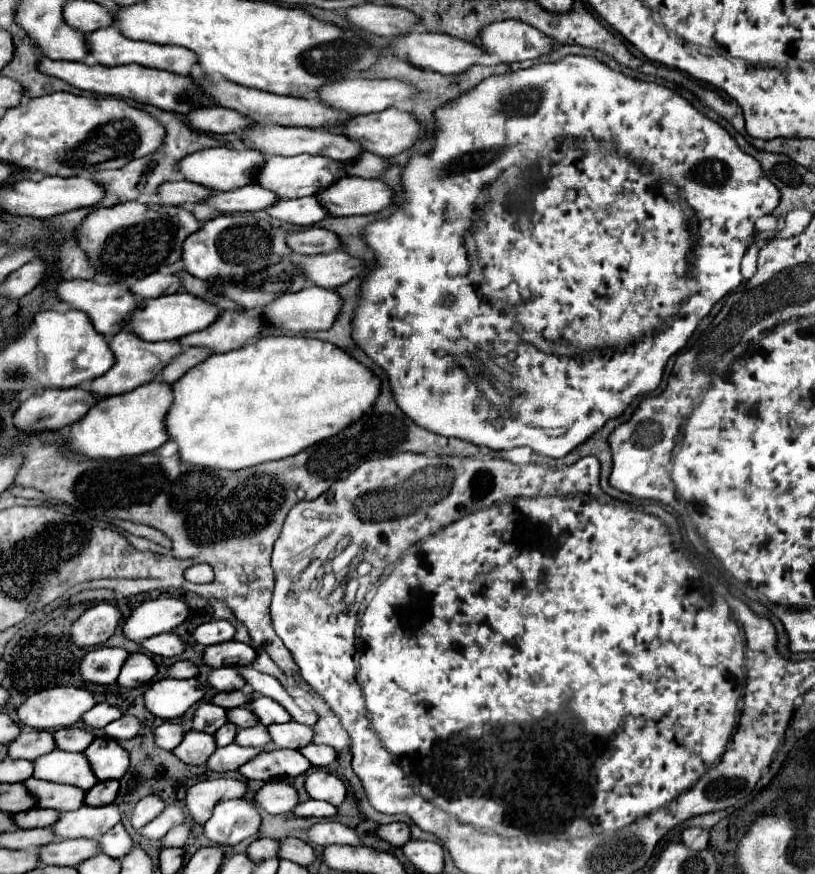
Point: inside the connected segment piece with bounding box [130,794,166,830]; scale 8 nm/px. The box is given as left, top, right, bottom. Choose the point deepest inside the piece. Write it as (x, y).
(148, 808)

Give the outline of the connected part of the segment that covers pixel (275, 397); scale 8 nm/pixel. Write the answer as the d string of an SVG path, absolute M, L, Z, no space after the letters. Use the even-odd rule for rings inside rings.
M266 336L266 338L258 338L256 342L242 346L238 350L232 352L224 352L224 354L210 354L204 362L196 364L192 370L188 370L180 380L176 380L172 384L172 392L174 392L174 402L166 414L166 432L170 436L170 440L174 440L178 444L178 454L180 454L180 462L188 462L194 466L208 466L208 468L224 468L224 470L242 470L248 466L256 466L260 462L268 462L268 460L280 460L292 454L298 454L300 450L304 450L306 446L312 446L324 438L330 438L338 432L342 432L348 424L360 420L376 402L378 394L380 394L380 380L360 362L356 362L352 356L348 356L344 350L340 350L334 344L316 340L316 338L306 338L306 336Z

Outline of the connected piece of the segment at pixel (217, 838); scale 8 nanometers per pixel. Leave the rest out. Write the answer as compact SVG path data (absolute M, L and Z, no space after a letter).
M244 798L216 804L212 818L204 824L204 836L218 846L234 846L248 836L258 834L260 814Z

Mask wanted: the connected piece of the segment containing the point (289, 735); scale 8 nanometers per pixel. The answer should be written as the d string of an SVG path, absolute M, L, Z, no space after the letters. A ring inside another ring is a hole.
M286 722L286 724L272 724L268 726L268 734L272 738L272 742L278 748L294 748L300 750L306 744L312 742L314 730L310 726L298 724L298 722Z

